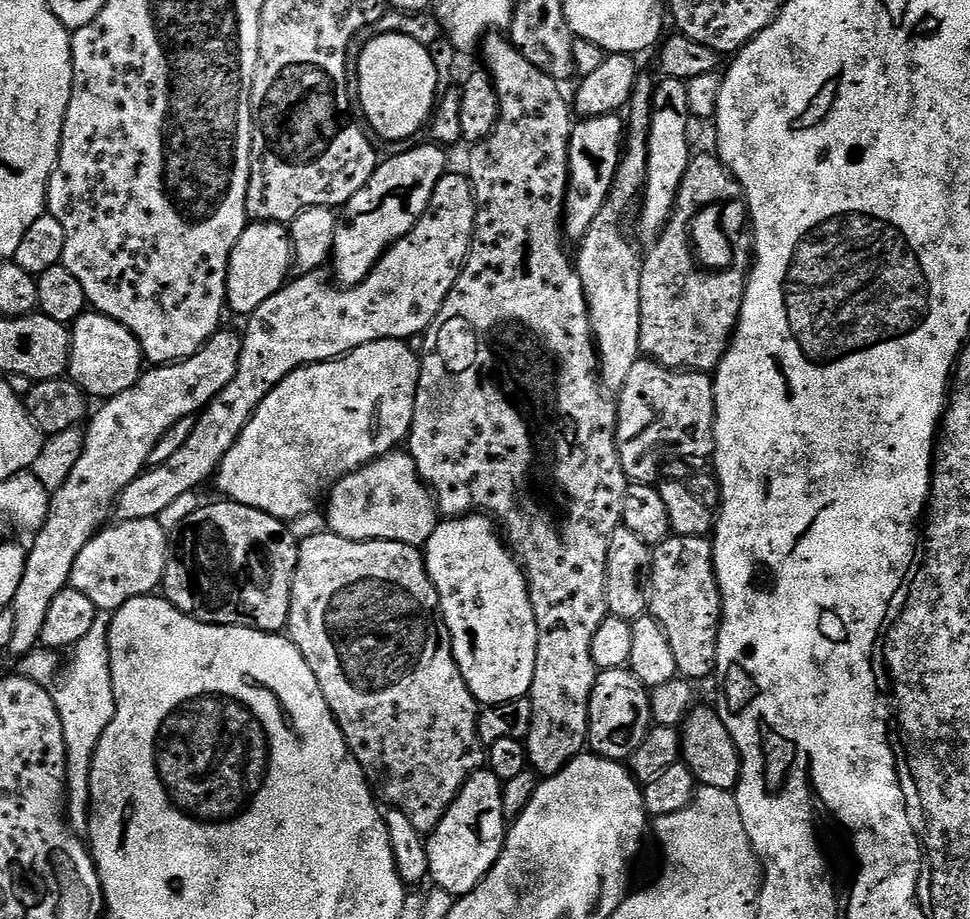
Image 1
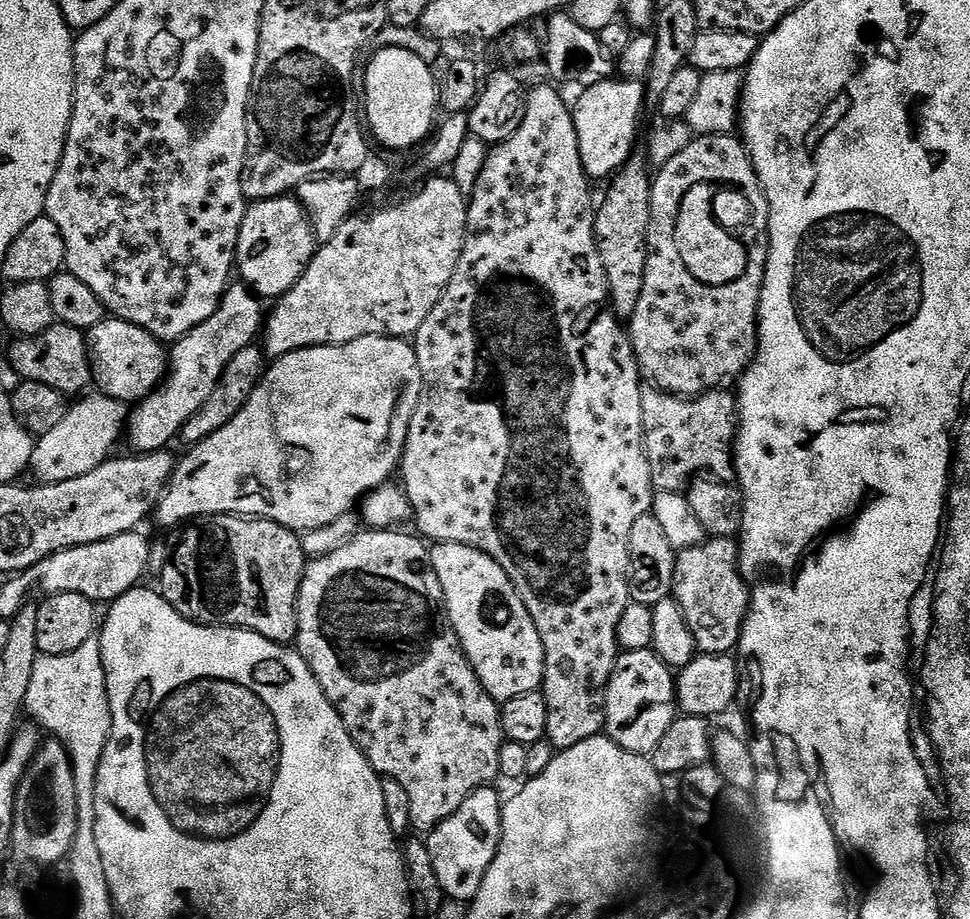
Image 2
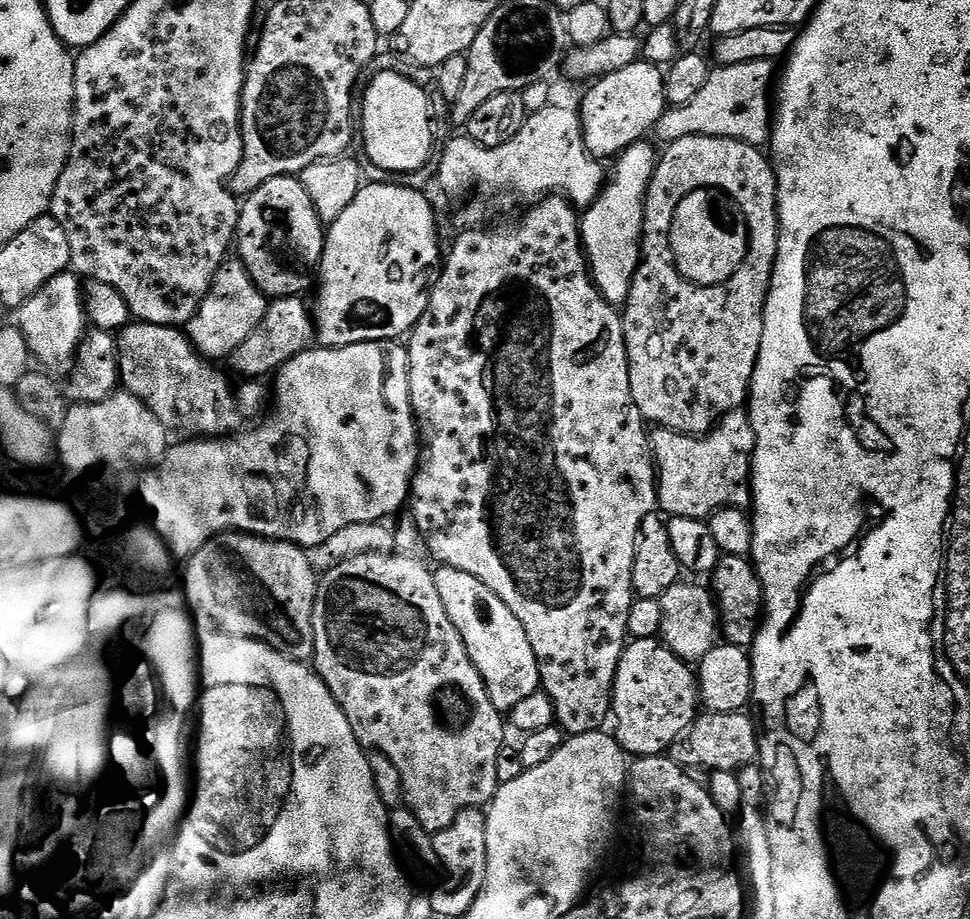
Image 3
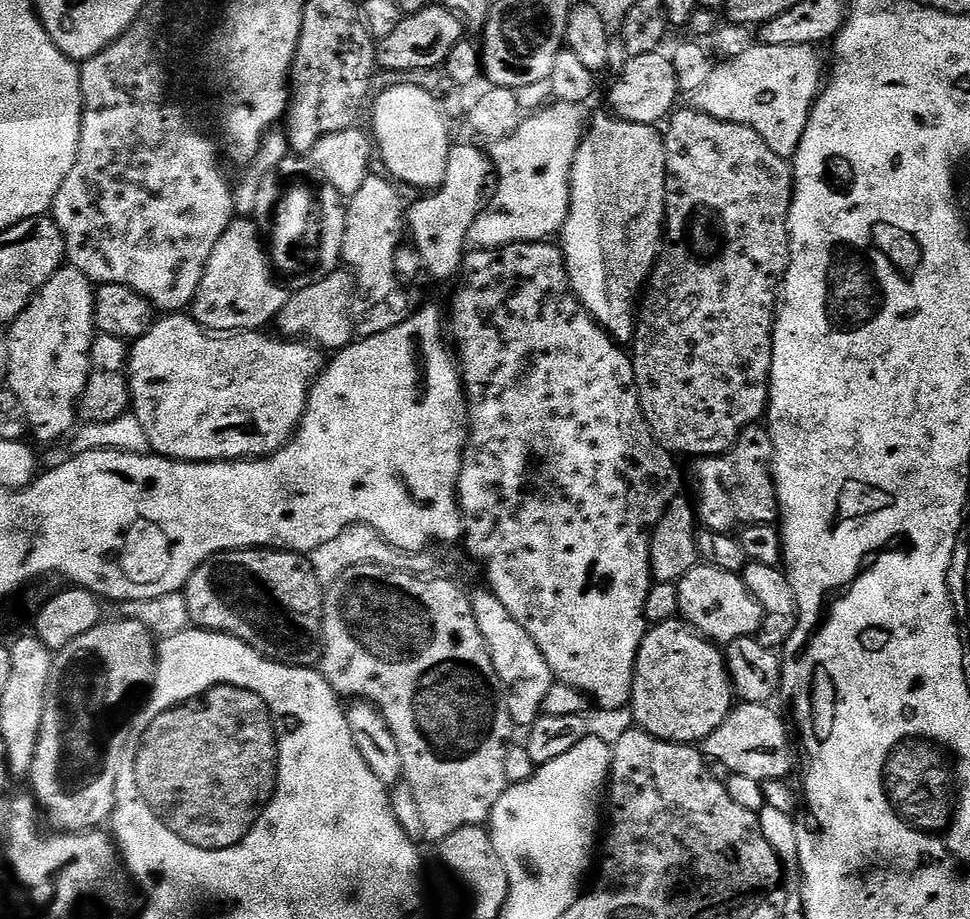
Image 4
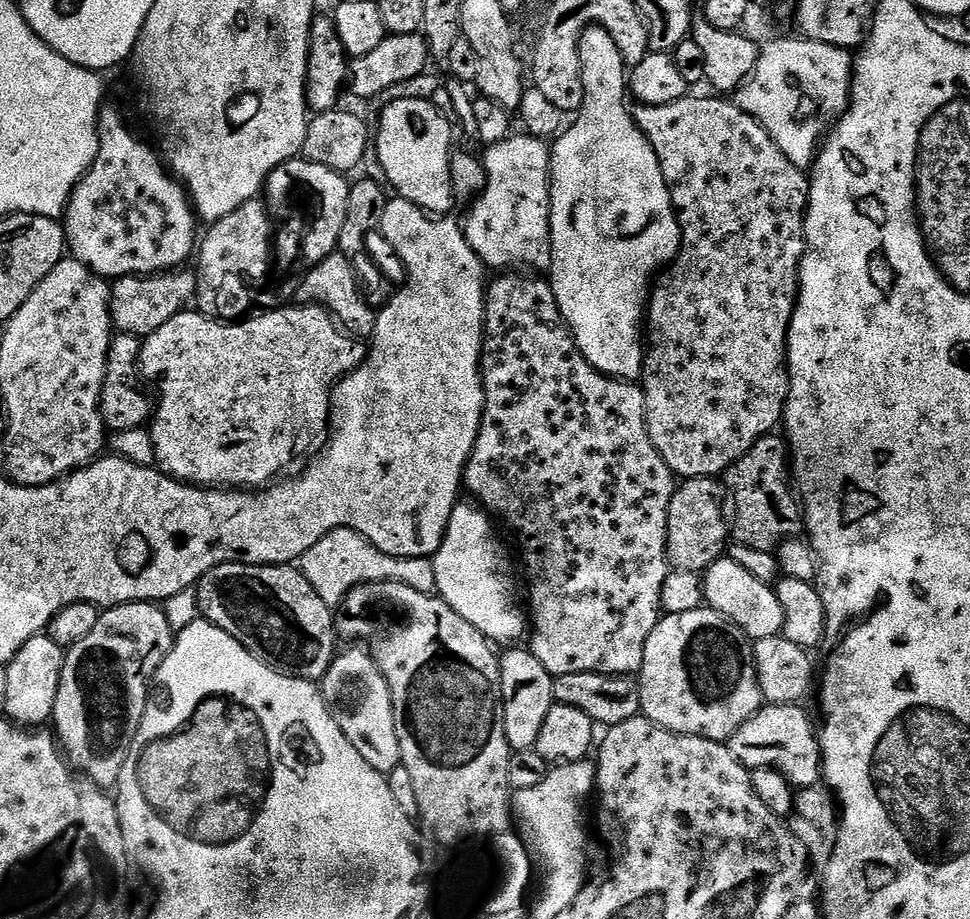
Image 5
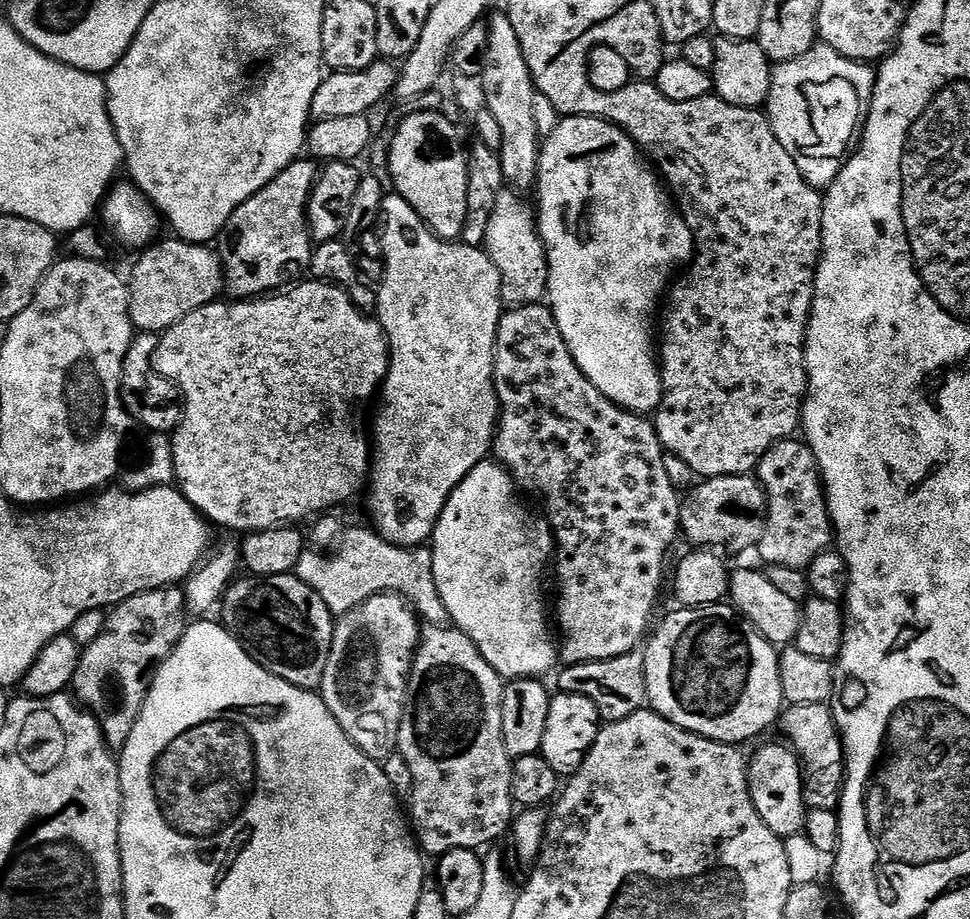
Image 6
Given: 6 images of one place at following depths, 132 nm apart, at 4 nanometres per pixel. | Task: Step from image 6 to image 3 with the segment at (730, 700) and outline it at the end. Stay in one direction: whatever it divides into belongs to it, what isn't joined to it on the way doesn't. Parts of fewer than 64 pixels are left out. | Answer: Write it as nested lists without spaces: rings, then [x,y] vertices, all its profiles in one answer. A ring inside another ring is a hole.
[[[659,639],[632,640],[627,645],[620,659],[618,674],[612,691],[612,716],[616,729],[614,735],[629,757],[659,756],[671,749],[672,743],[684,735],[684,731],[698,718],[698,711],[702,704],[698,687],[698,676],[692,672],[685,661],[680,660],[668,649],[667,644]]]

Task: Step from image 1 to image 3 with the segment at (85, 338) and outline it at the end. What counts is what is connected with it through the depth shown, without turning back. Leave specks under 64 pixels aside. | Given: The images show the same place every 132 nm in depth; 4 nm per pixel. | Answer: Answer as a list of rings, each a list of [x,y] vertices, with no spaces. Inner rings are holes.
[[[132,322],[119,333],[118,380],[123,391],[142,402],[143,407],[147,408],[157,420],[165,425],[177,424],[180,428],[189,428],[192,431],[189,433],[199,434],[204,438],[223,438],[241,431],[245,425],[255,421],[261,415],[260,407],[264,404],[264,388],[260,385],[263,383],[241,383],[244,385],[237,390],[235,396],[232,393],[231,382],[216,368],[219,367],[213,366],[196,351],[192,341],[180,328]]]

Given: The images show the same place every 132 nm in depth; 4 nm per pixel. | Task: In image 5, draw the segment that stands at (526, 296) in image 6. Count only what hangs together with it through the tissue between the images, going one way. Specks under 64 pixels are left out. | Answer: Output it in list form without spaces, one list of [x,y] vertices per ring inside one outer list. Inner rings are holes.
[[[513,134],[483,149],[482,163],[488,185],[471,205],[468,221],[462,224],[470,248],[485,267],[496,272],[520,270],[522,266],[537,266],[545,271],[552,267],[552,153],[543,139],[521,135]]]

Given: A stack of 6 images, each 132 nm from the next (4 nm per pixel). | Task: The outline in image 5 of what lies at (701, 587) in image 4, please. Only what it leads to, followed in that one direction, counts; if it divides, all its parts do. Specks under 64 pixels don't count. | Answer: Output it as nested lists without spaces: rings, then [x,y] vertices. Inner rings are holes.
[[[730,558],[715,560],[703,573],[704,604],[718,614],[722,614],[734,626],[738,626],[748,635],[749,640],[755,642],[762,638],[779,636],[784,630],[784,611],[778,602],[775,587],[766,582],[758,582],[754,574],[742,570],[738,562]]]

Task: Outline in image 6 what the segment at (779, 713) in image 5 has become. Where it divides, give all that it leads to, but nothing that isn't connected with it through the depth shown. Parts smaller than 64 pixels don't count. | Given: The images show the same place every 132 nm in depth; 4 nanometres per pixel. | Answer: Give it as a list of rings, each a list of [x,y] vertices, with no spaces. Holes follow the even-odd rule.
[[[788,704],[778,721],[778,728],[784,731],[783,739],[793,752],[800,757],[800,767],[804,770],[804,802],[809,809],[836,810],[840,807],[840,796],[844,792],[844,744],[832,717],[831,707],[822,704]]]

